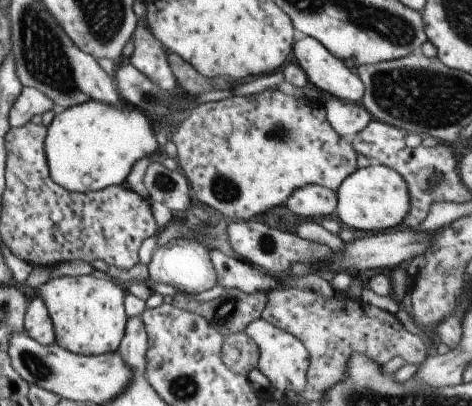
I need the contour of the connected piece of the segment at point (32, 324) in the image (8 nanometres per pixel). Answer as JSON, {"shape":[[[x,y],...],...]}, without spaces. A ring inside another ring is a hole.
{"shape":[[[33,292],[31,303],[25,312],[28,330],[32,338],[41,345],[48,346],[56,343],[56,335],[47,307]]]}

